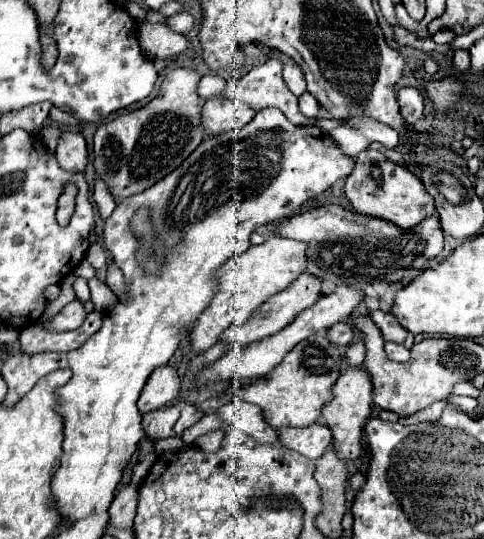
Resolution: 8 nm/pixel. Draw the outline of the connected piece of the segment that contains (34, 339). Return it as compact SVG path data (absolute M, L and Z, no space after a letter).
M90 312L86 320L82 322L80 328L62 332L62 334L52 334L40 326L28 326L22 330L18 342L20 342L20 352L24 354L40 354L40 352L70 352L82 346L96 330L102 326L102 314L100 312Z

